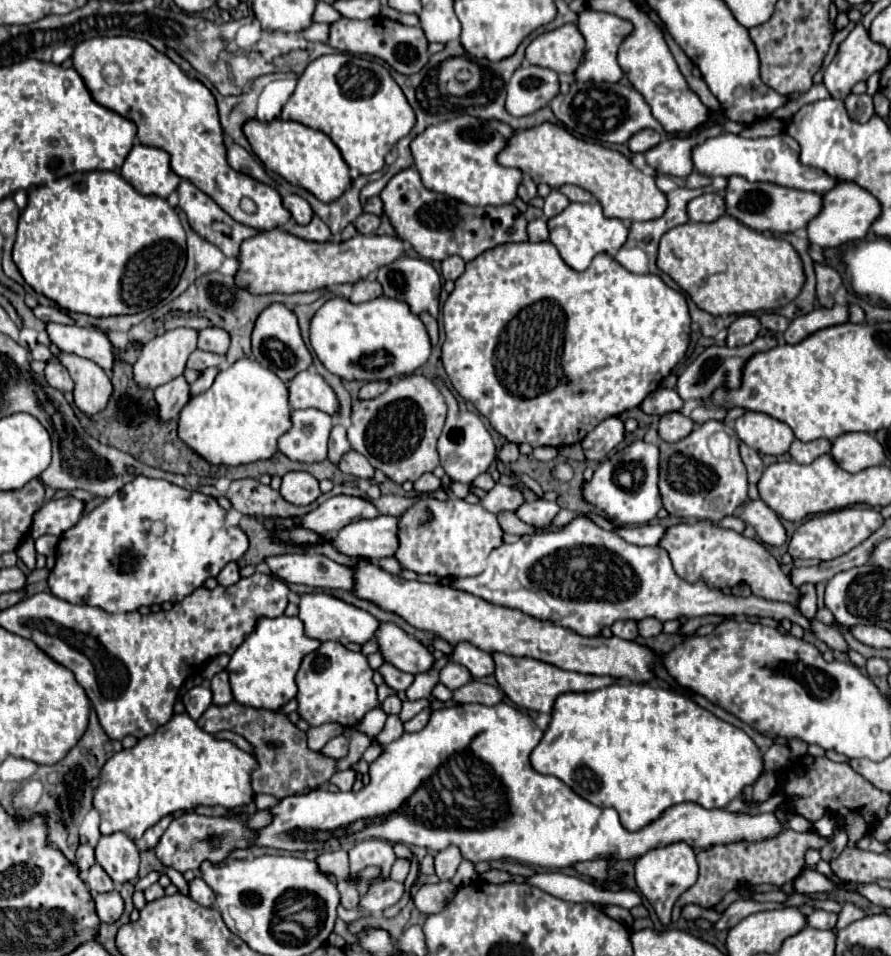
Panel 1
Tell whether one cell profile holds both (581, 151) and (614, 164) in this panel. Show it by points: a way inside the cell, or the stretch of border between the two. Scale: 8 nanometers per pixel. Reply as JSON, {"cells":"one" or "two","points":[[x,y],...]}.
{"cells":"one","points":[[584,148]]}

